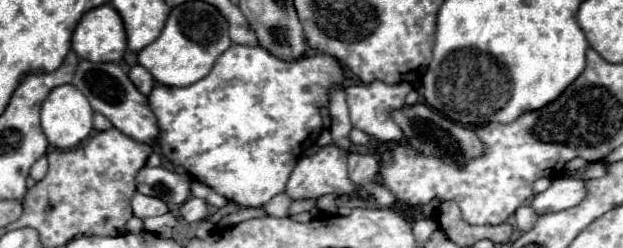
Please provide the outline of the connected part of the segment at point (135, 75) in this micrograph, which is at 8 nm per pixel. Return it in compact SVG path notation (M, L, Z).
M141 65L131 67L129 79L133 81L133 85L137 85L137 89L139 89L143 95L149 95L149 93L153 91L153 87L155 87L155 81L153 81L151 73L149 73L145 67L141 67Z

